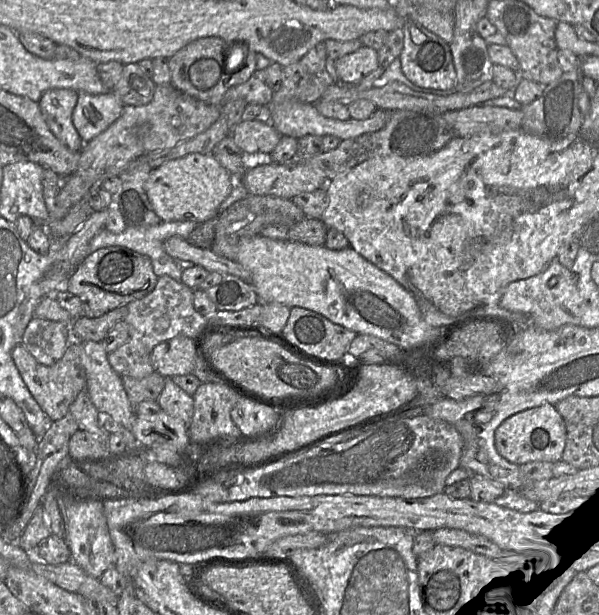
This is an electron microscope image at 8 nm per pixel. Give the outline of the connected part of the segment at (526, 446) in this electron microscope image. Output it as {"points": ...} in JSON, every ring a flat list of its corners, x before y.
{"points":[[549,403,510,416,495,432,497,452,507,461,519,466,534,461,557,462,562,459,565,444,565,422,556,406]]}

